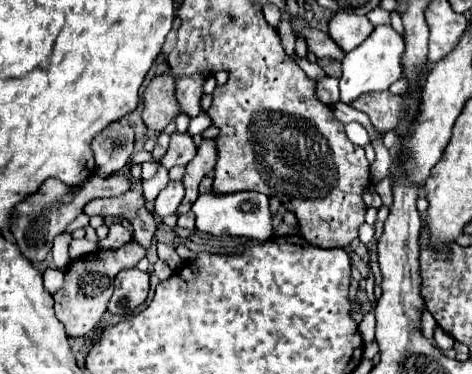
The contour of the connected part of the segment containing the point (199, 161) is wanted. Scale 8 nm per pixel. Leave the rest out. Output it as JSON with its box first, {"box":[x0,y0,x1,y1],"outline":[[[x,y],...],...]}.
{"box":[177,138,217,214],"outline":[[[215,138],[211,140],[203,140],[199,144],[199,150],[195,154],[195,158],[187,164],[185,168],[185,176],[183,176],[183,186],[185,186],[185,198],[177,210],[177,214],[183,214],[183,212],[189,212],[191,210],[191,202],[197,200],[199,196],[199,182],[203,176],[211,174],[213,168],[215,168],[215,162],[217,162],[217,148],[215,148]]]}

